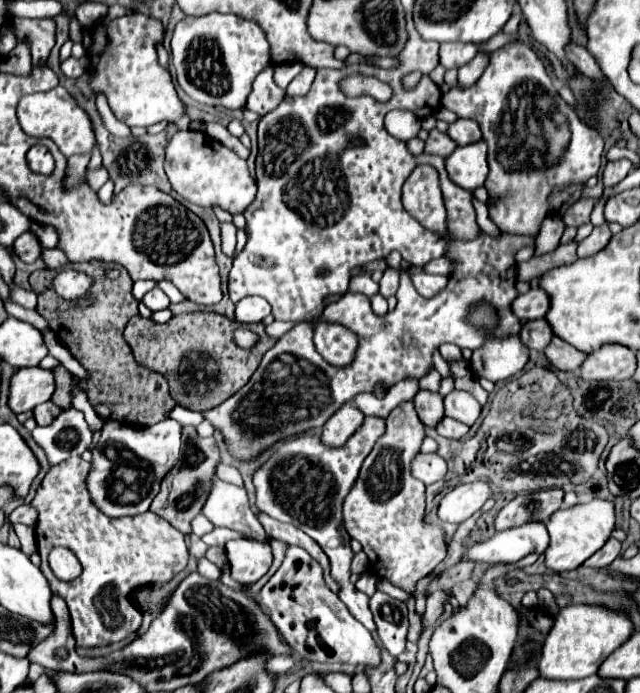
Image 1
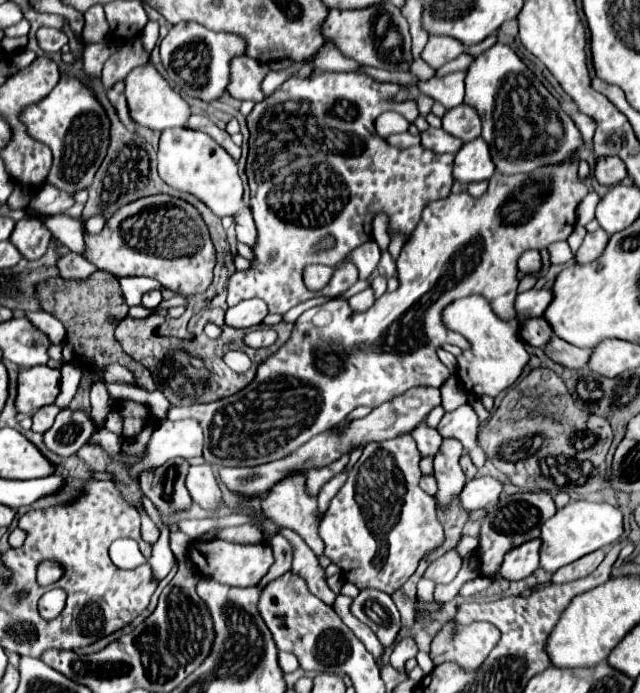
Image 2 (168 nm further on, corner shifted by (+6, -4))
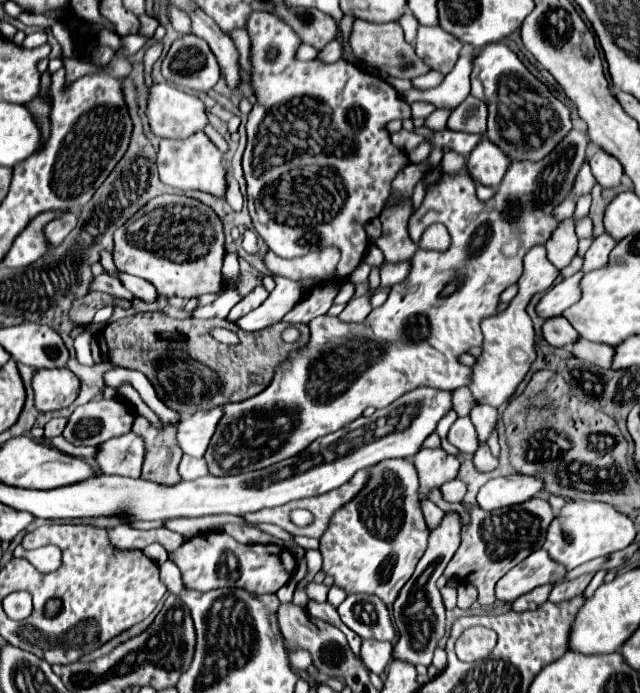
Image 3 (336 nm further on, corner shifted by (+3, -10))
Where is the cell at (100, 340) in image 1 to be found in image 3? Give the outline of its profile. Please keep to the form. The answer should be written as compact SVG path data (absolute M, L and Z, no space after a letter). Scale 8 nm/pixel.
M94 293L76 299L76 303L72 303L72 311L68 313L72 323L76 325L90 325L94 319L94 313L104 307L104 305L120 305L120 299L108 295L108 293Z

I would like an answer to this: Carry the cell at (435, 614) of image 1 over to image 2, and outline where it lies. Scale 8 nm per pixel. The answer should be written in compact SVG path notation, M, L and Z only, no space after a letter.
M405 637L401 639L395 647L393 647L393 653L391 653L391 665L399 671L399 673L407 673L405 671L405 661L415 657L417 655L417 645L413 641L413 637Z

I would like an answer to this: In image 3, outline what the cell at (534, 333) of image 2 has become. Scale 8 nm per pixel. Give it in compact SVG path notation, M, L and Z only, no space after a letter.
M552 317L546 319L542 325L542 337L552 347L564 347L578 339L578 333L570 327L570 323L564 317Z

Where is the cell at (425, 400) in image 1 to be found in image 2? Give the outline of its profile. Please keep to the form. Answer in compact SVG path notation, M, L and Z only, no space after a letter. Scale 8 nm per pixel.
M421 423L411 435L417 443L417 449L419 449L421 457L433 457L443 443L443 437L435 429L429 429L425 423Z

